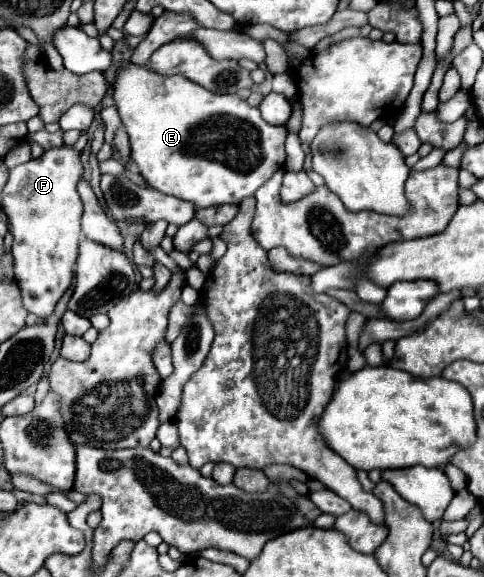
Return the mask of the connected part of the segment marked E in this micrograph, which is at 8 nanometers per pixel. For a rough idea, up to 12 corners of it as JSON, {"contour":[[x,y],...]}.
{"contour":[[121,62],[113,100],[147,186],[253,196],[285,126],[239,96]]}

